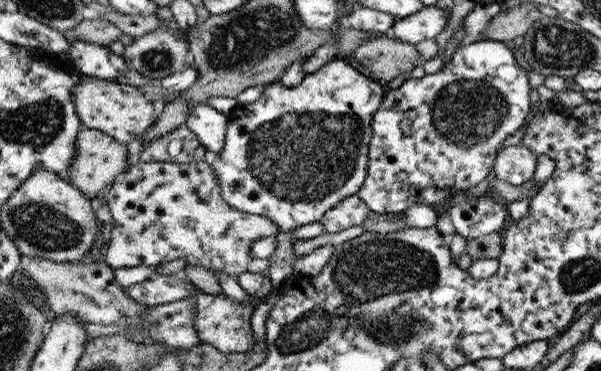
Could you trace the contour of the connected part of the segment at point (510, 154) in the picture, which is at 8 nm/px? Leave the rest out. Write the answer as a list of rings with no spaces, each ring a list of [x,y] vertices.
[[[511,145],[496,152],[490,167],[499,181],[520,186],[530,181],[535,172],[536,154],[525,145]]]

